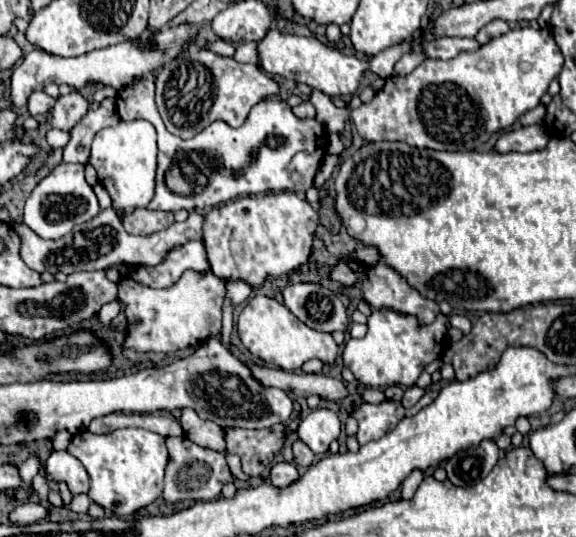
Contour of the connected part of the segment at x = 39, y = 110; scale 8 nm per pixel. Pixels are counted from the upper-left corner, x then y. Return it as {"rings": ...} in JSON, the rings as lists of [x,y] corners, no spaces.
{"rings":[[[34,92],[34,94],[28,98],[28,112],[30,112],[30,116],[40,118],[40,116],[44,116],[44,114],[48,114],[48,112],[52,110],[52,104],[54,104],[54,102],[56,102],[56,100],[50,98],[46,92]]]}

